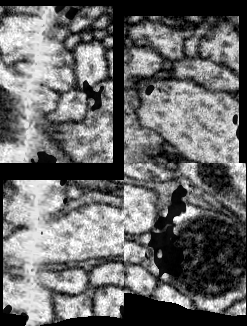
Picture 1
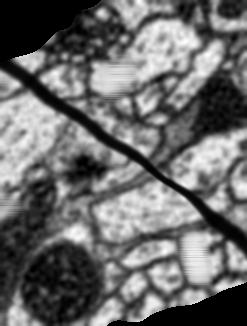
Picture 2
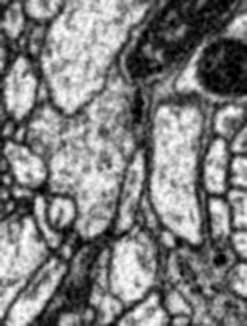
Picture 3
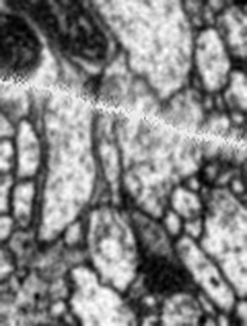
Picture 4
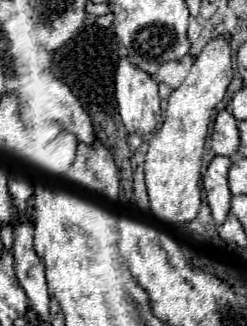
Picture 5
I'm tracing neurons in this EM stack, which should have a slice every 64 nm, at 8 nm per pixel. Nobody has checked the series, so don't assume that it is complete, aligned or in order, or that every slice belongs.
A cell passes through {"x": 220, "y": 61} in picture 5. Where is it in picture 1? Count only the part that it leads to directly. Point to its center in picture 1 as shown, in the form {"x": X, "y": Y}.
{"x": 97, "y": 230}

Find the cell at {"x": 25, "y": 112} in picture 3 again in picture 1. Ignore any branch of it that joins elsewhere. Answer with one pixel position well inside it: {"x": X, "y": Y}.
{"x": 216, "y": 76}

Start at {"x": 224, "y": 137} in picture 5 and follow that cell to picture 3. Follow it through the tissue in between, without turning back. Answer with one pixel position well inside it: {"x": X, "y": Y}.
{"x": 220, "y": 216}

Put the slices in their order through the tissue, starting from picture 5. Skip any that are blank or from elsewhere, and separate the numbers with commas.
5, 1, 2, 4, 3

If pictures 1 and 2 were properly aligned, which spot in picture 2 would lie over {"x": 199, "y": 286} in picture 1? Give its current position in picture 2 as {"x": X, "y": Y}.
{"x": 77, "y": 312}

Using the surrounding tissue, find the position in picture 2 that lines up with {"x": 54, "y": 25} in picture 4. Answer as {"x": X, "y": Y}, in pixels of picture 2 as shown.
{"x": 28, "y": 239}

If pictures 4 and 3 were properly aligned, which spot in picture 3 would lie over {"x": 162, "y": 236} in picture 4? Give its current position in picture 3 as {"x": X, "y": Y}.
{"x": 84, "y": 251}

